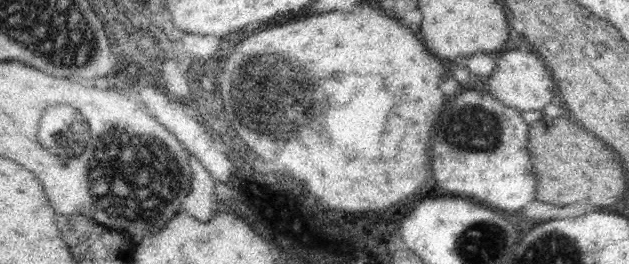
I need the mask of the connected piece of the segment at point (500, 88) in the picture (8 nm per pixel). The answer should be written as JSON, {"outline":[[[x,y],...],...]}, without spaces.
{"outline":[[[509,50],[503,52],[496,58],[496,67],[491,76],[485,79],[485,86],[489,88],[487,92],[495,100],[502,102],[505,106],[520,111],[541,111],[547,104],[557,100],[556,84],[545,63],[535,53],[527,54],[521,50]]]}

